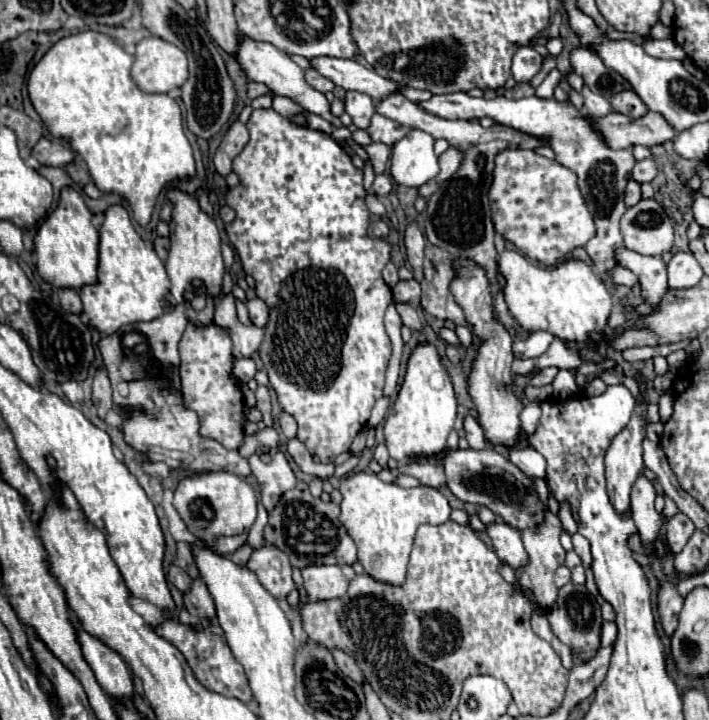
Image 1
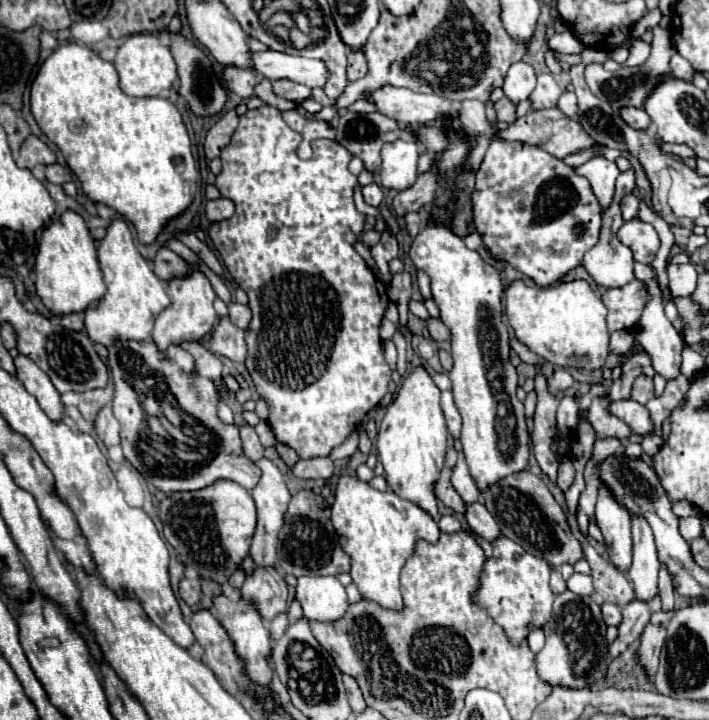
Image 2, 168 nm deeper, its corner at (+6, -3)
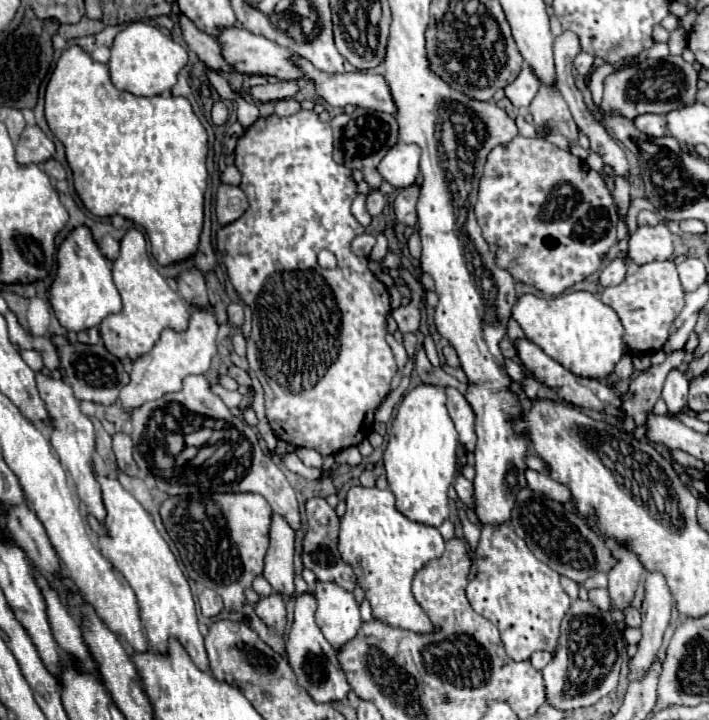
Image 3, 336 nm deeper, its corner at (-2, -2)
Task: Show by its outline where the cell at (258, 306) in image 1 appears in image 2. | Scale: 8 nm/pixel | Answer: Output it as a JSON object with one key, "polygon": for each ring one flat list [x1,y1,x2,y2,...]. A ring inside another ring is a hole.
{"polygon":[[231,301,227,307,229,307,229,319,231,319,237,327,247,329,247,325,249,325,249,321,251,321,251,311,249,311,249,307,247,307,247,305,239,305,239,303,233,303,233,301]]}

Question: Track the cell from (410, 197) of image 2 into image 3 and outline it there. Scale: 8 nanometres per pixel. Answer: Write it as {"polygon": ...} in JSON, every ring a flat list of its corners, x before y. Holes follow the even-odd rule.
{"polygon":[[413,184,409,188,399,190,399,194,397,194,395,202,393,202,395,216,405,226,415,226,417,224,417,210,415,210,415,206,417,206,419,194,421,194,421,188,417,184]]}

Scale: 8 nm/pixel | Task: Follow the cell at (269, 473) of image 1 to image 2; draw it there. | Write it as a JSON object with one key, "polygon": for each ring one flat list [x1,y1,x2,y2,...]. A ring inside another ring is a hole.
{"polygon":[[259,459,257,467,263,471,263,477,259,479,257,487,253,489,253,499,257,505,257,531,253,535,253,545,251,545,251,557,255,561,257,567,275,567,277,561,277,543,279,543,279,527,283,527,283,515,287,513,287,505,289,505,289,489,283,481,281,471,269,461,269,459]]}

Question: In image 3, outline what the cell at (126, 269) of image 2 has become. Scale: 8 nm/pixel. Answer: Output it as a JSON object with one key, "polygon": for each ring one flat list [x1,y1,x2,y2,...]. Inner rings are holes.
{"polygon":[[129,228,121,240,121,252,113,260,113,282,123,298,123,308,121,312,103,318,99,334,107,350,117,358,127,356,135,360,141,354,147,354,159,340,159,334,165,326,173,330,187,328,189,318,187,302,175,290,171,290,165,278,153,268,145,246,145,236,137,228]]}

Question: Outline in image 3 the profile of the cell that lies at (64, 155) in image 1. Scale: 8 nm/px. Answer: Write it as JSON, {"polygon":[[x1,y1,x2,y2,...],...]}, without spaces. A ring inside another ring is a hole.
{"polygon":[[27,126,15,152,19,164,43,164,55,156,55,144,41,132,39,126]]}

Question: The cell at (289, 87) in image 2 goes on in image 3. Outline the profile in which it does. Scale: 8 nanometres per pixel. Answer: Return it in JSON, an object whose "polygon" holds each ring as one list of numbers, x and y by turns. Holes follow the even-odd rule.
{"polygon":[[275,82,275,84,265,84,265,86,255,86,251,88,253,100,259,102,277,102,285,98,293,98,299,92,299,86,295,82]]}

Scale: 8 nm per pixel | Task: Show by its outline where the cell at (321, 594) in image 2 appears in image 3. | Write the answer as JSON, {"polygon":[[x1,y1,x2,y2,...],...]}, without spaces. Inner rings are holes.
{"polygon":[[317,580,311,594,317,600,315,622,325,638,331,642,331,646,335,646,337,650,359,630,359,604,355,602,353,592,333,582]]}

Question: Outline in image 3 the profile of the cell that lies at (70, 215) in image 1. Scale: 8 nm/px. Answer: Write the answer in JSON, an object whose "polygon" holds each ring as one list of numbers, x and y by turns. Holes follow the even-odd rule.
{"polygon":[[77,226,59,244,57,274,49,288,49,302,61,326,73,332,99,326,107,314,121,310,121,296,113,284,109,260,99,252,99,246,87,226]]}

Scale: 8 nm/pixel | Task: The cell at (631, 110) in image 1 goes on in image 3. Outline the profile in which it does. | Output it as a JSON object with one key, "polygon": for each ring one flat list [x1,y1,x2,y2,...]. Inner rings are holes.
{"polygon":[[641,114,635,118,635,126,651,136,665,136,667,134,667,122,663,114]]}

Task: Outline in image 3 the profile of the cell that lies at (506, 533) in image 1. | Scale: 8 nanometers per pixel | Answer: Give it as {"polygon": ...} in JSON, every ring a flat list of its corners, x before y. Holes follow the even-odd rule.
{"polygon":[[459,476,459,478,455,480,455,490,457,490,457,496,459,496,459,500,461,500,465,506,469,506,469,508,475,508,473,482,469,482,469,480,465,480,463,476]]}

